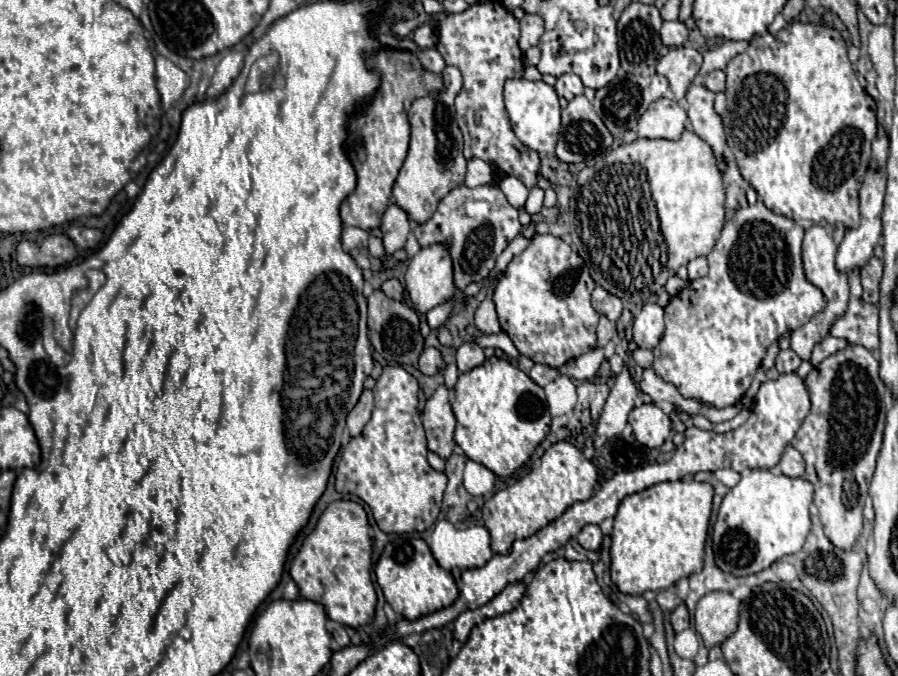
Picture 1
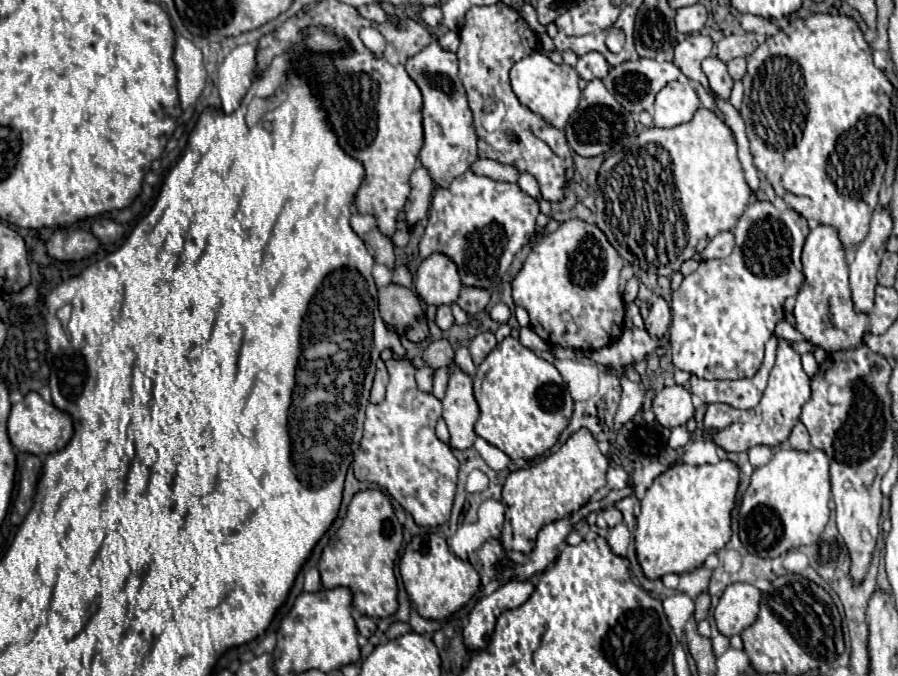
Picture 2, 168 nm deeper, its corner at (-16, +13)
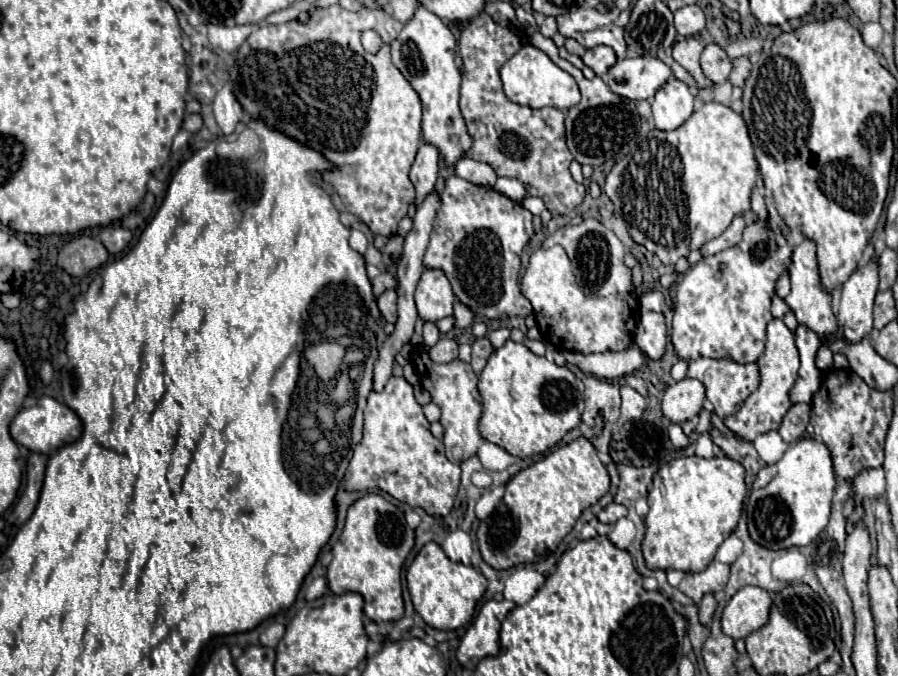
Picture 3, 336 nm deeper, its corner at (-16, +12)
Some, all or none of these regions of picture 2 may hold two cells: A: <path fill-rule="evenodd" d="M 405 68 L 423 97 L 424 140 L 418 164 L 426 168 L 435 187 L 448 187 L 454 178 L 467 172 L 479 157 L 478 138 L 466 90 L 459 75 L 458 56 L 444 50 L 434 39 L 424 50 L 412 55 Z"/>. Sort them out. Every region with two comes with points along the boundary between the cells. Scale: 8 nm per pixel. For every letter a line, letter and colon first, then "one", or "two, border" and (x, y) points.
A: one

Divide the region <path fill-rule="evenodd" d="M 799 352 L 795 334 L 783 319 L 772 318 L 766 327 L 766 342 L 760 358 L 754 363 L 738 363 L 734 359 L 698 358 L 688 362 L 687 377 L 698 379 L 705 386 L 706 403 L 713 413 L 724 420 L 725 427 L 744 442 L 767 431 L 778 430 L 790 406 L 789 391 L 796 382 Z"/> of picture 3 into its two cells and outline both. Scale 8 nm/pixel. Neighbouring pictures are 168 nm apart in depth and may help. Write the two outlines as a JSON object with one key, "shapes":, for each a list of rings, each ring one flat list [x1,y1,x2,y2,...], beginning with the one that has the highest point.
{"shapes":[[[772,318,768,322,764,351,755,362,760,376,758,387,747,397,735,415,723,419,725,427,737,438,744,439,744,442,754,442,757,435,778,430,784,415,793,404,789,399,789,391,796,382,800,365,799,352,795,344,795,334,790,331,783,319]],[[698,358,688,362,687,377,698,379,705,386,706,403,714,405,711,407,713,413,718,417,727,419,740,410,747,397,758,387,760,376,758,366,754,363,738,363,734,359,723,358]]]}

